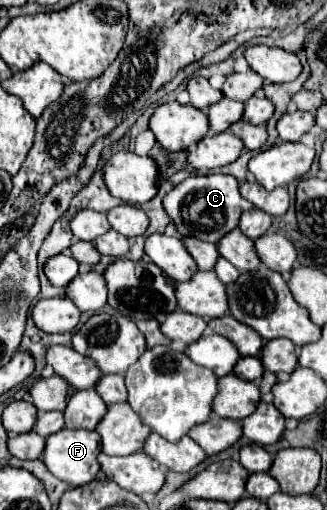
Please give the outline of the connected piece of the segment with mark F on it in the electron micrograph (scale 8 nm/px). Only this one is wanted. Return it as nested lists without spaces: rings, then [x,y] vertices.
[[[60,430],[58,434],[48,436],[46,440],[46,450],[42,454],[42,462],[48,466],[48,470],[64,480],[70,486],[84,486],[92,480],[96,480],[98,472],[100,472],[100,464],[98,464],[98,454],[100,454],[100,436],[96,432],[90,430]]]

